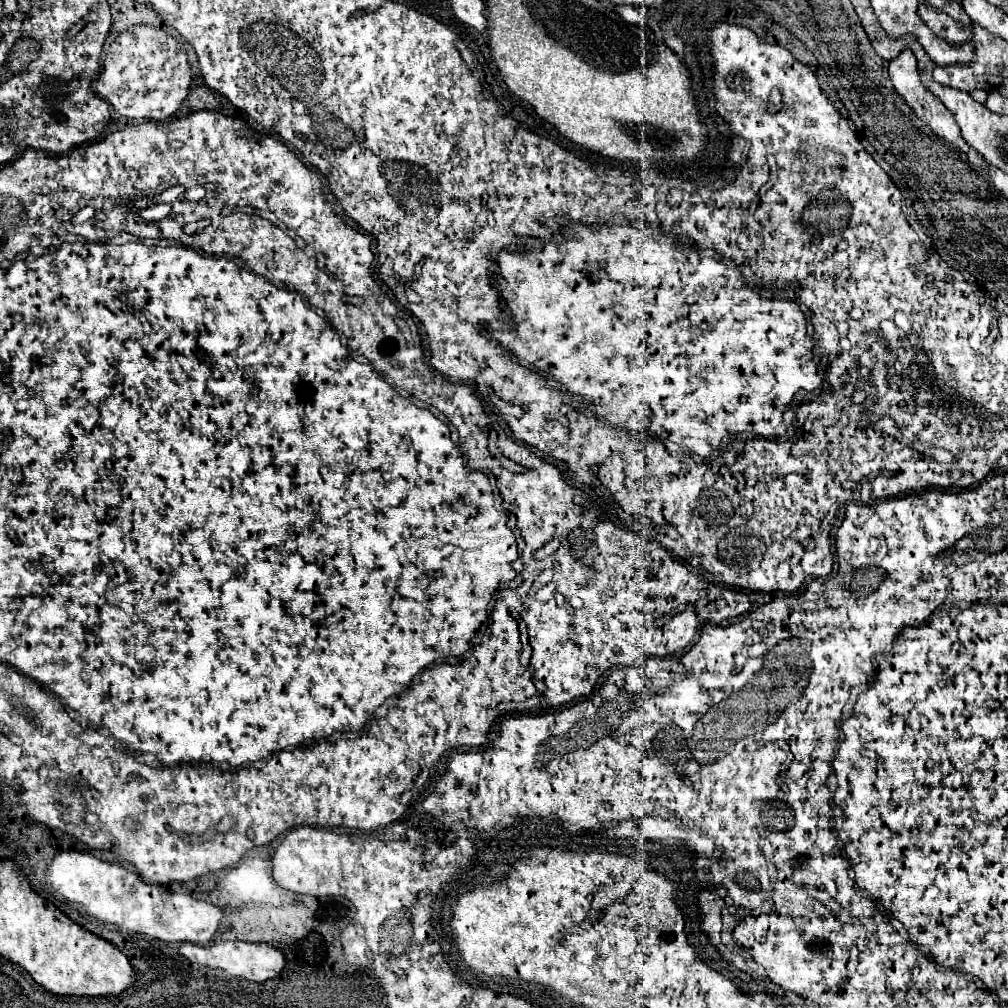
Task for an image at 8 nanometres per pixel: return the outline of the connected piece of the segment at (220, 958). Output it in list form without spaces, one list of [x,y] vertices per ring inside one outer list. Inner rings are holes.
[[[214,942],[212,946],[198,946],[198,944],[182,944],[180,954],[188,958],[190,962],[200,962],[212,968],[226,970],[232,976],[246,978],[252,982],[266,982],[274,976],[278,976],[284,968],[284,954],[276,950],[272,944],[266,942]]]

